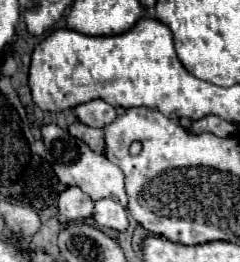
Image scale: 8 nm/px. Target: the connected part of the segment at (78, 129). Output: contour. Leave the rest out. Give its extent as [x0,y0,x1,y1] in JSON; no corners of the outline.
[69,122,105,154]

